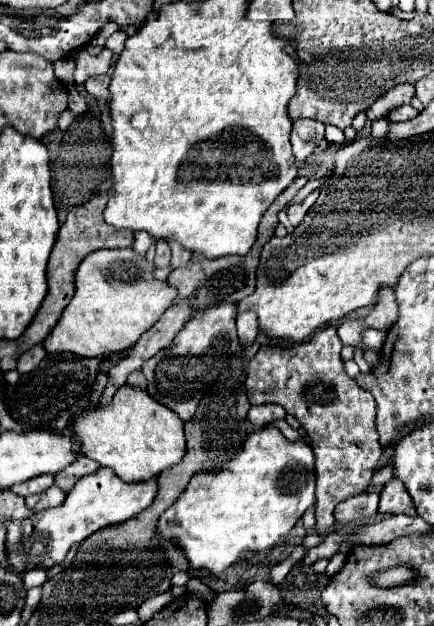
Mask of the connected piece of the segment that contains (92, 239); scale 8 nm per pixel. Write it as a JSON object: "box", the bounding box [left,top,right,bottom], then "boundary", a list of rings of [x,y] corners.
{"box":[21,193,135,349],"boundary":[[[101,193],[101,195],[93,197],[89,203],[75,207],[67,213],[67,219],[59,231],[59,239],[53,247],[49,267],[47,267],[49,293],[47,293],[41,309],[37,311],[35,319],[31,321],[27,331],[21,335],[21,343],[25,349],[41,343],[51,333],[51,329],[57,325],[57,321],[61,319],[61,311],[65,309],[65,305],[71,301],[71,297],[75,293],[77,267],[89,253],[93,253],[97,249],[119,249],[119,247],[131,247],[133,245],[133,239],[135,239],[133,231],[121,231],[121,229],[115,229],[103,221],[103,209],[105,209],[107,201],[109,201],[109,193]]]}

